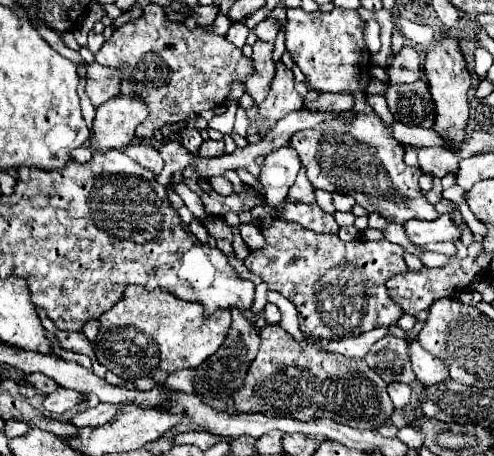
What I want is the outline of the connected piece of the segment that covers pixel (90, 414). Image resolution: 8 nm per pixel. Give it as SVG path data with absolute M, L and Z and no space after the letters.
M99 404L95 408L85 408L83 412L77 412L69 422L75 426L103 426L107 424L115 414L115 406L113 404Z

